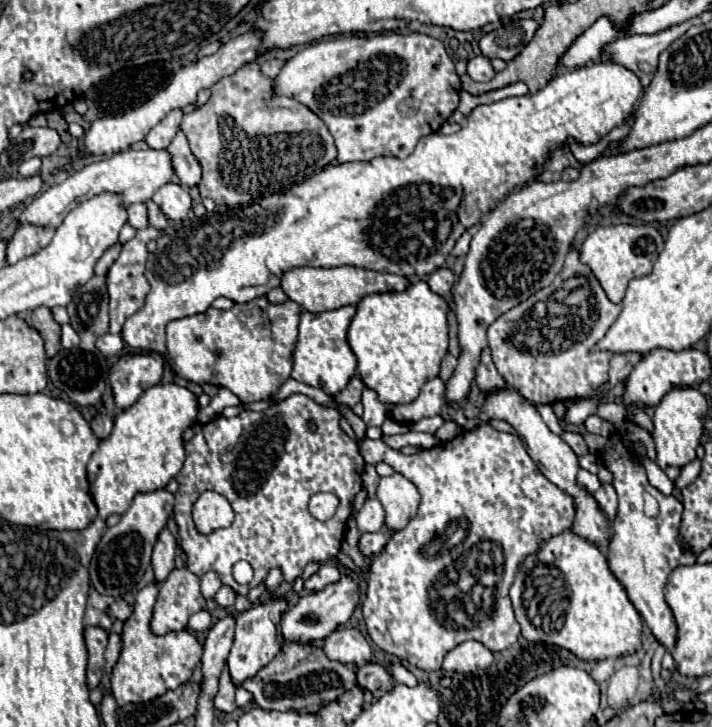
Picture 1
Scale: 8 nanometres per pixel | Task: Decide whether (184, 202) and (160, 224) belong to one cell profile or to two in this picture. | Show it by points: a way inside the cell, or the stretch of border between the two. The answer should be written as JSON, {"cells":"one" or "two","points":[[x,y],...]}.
{"cells":"two","points":[[152,199],[152,202],[155,202],[156,206],[164,213],[164,216],[169,219]]}

